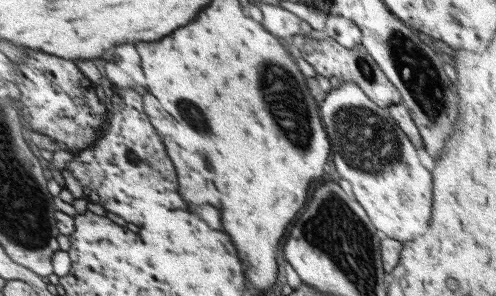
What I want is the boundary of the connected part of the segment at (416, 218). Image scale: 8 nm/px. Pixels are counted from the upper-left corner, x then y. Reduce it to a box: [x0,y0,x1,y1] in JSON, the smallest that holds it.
[320,81,433,242]

